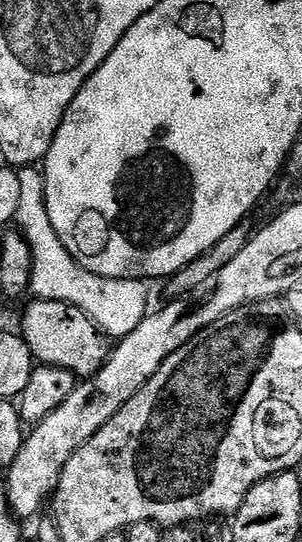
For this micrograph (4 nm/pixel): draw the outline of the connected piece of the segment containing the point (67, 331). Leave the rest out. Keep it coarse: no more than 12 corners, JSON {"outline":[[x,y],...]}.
{"outline":[[69,303],[19,316],[33,360],[97,375],[110,340]]}

